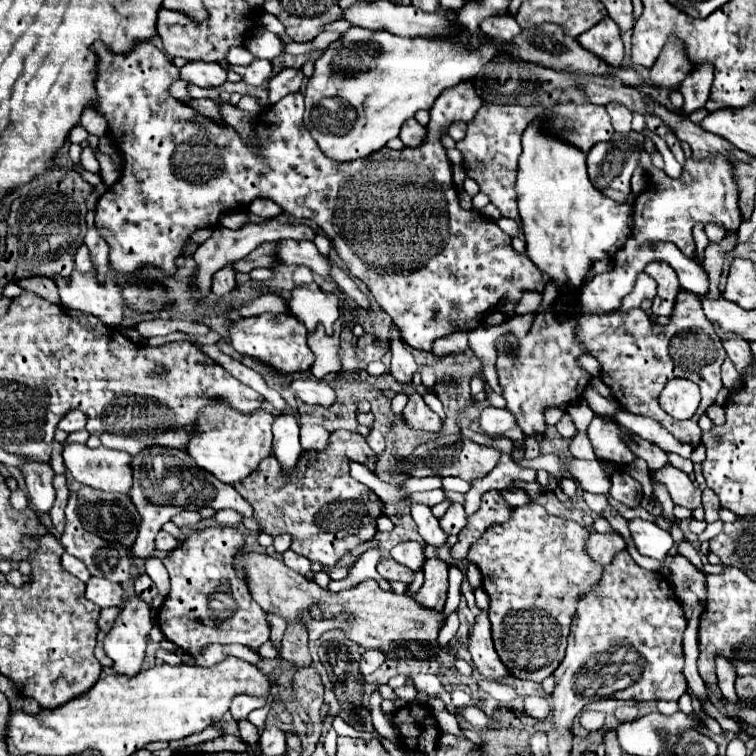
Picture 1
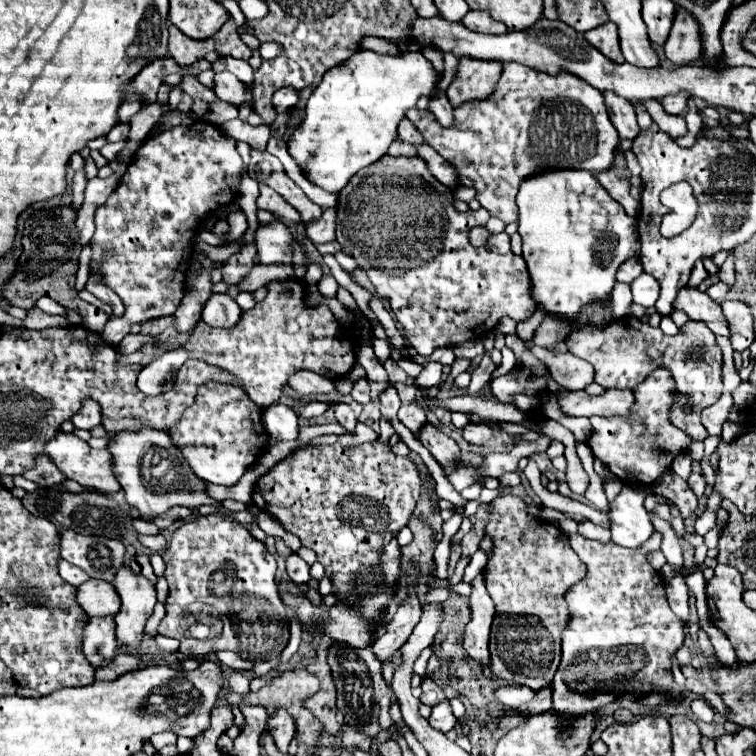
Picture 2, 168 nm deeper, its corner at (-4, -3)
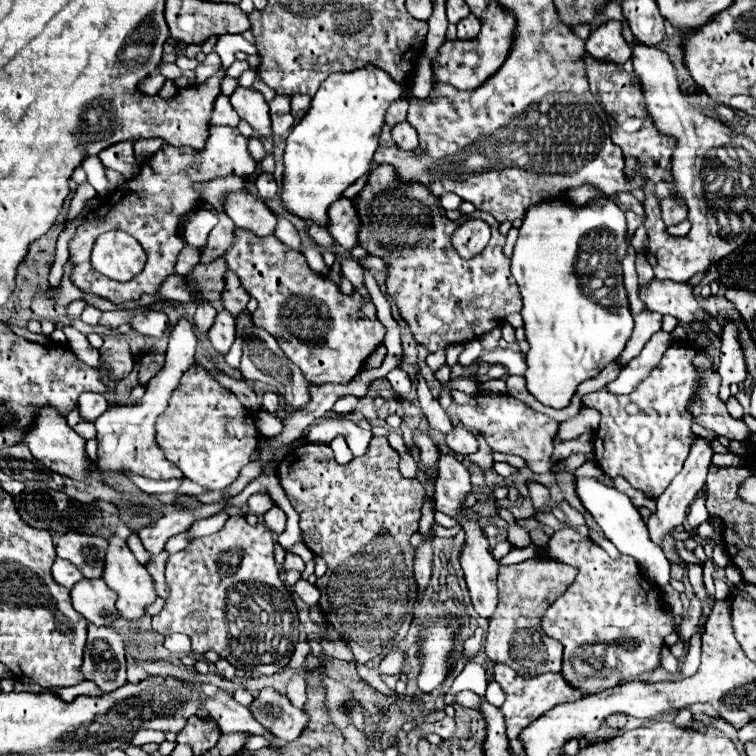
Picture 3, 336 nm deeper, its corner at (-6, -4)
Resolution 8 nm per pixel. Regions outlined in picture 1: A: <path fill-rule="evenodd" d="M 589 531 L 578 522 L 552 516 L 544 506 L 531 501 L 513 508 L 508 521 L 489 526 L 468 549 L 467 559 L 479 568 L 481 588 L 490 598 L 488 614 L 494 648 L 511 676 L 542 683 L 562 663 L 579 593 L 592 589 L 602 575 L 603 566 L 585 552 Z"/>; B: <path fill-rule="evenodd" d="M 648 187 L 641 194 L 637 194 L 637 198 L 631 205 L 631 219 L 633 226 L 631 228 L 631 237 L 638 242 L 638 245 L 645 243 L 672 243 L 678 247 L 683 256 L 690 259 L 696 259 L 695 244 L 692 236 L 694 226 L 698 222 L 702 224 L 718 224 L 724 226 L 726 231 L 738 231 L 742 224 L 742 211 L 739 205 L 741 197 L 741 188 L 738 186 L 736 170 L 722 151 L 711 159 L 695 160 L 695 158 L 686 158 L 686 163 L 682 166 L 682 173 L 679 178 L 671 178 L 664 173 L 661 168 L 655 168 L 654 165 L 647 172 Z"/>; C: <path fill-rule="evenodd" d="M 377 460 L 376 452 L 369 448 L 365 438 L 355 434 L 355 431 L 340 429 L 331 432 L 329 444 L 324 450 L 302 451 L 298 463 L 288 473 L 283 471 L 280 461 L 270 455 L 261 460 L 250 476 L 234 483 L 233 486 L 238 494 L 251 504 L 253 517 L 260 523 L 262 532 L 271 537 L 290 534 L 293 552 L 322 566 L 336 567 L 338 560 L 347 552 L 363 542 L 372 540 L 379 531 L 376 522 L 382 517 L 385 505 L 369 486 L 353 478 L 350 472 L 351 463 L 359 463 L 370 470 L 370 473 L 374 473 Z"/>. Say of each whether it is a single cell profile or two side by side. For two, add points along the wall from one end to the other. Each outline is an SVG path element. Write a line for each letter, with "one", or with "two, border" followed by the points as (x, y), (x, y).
A: one
B: one
C: one

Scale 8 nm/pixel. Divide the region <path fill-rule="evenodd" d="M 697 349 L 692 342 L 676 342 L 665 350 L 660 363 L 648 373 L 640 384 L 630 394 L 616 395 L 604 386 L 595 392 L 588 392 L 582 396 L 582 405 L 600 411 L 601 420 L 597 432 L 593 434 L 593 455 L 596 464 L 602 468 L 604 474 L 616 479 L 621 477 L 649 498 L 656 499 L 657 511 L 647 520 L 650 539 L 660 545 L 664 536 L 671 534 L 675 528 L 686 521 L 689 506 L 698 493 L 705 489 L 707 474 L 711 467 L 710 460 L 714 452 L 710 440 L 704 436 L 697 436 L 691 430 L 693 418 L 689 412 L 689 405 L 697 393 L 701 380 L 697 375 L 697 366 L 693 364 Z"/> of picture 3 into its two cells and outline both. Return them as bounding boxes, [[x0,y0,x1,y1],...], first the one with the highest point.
[[581,341,701,498],[647,435,714,545]]

